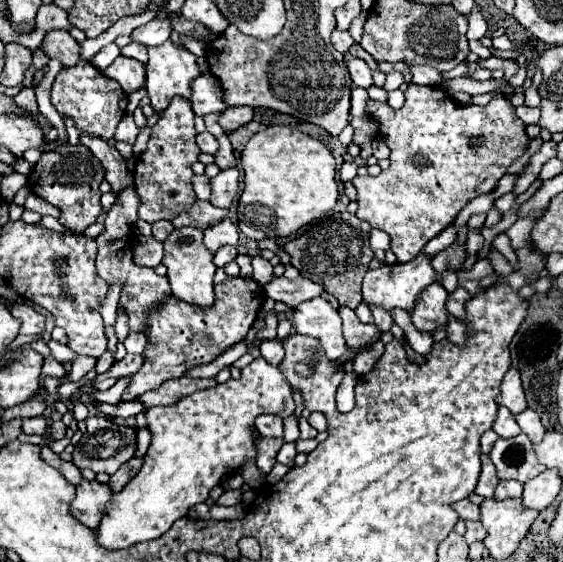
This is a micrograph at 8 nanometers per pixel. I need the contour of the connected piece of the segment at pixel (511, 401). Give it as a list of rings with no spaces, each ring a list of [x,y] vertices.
[[[509,368],[509,372],[505,374],[505,378],[501,382],[501,394],[497,396],[497,404],[509,408],[509,412],[513,412],[515,416],[527,408],[521,378],[515,368]]]

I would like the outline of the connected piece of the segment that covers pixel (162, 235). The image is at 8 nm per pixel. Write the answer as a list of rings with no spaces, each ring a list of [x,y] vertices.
[[[159,220],[159,222],[153,224],[153,238],[161,240],[161,242],[163,242],[171,232],[173,232],[173,224],[167,222],[167,220]]]

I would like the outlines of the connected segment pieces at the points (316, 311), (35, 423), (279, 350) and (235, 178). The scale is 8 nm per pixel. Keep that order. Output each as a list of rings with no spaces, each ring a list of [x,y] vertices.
[[[313,298],[299,304],[293,312],[293,330],[319,338],[325,356],[331,360],[339,360],[347,350],[339,312],[325,298]]]
[[[43,416],[39,418],[31,418],[31,420],[25,420],[23,422],[23,432],[25,434],[45,434],[47,432],[47,420]]]
[[[263,340],[259,344],[259,352],[271,366],[277,366],[283,360],[283,354],[285,354],[283,344],[279,340]]]
[[[237,168],[221,170],[211,180],[211,188],[213,188],[213,192],[211,192],[209,202],[217,208],[229,208],[239,190],[239,170]]]

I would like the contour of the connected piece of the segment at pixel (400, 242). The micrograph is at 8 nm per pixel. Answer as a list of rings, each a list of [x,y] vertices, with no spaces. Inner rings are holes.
[[[411,84],[405,98],[407,100],[401,110],[393,110],[387,104],[369,100],[367,112],[379,124],[379,132],[387,138],[391,148],[391,166],[379,176],[355,176],[353,180],[359,202],[357,218],[367,220],[373,228],[385,230],[391,236],[391,250],[399,262],[413,260],[433,236],[453,224],[455,216],[473,198],[491,194],[501,176],[505,176],[507,168],[529,148],[525,124],[517,118],[515,106],[509,102],[509,98],[501,94],[495,96],[487,106],[457,106],[439,86]],[[471,136],[483,136],[485,142],[479,148],[469,148]]]

